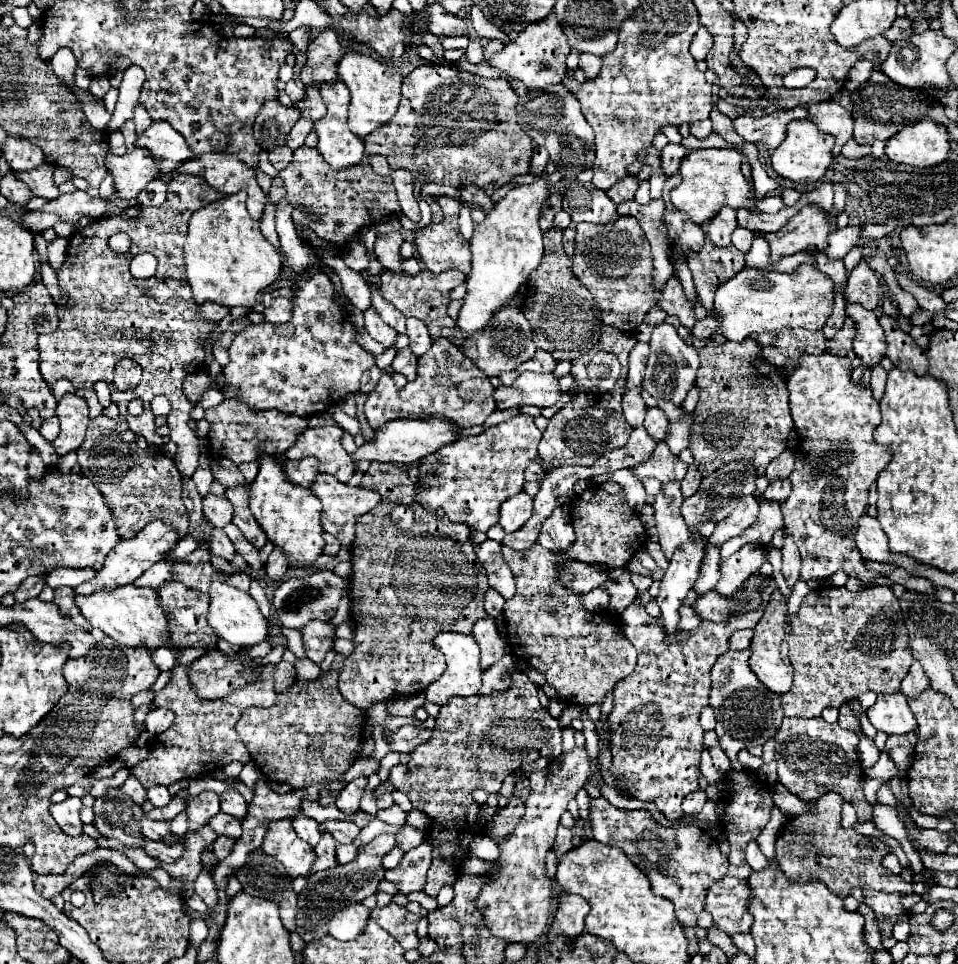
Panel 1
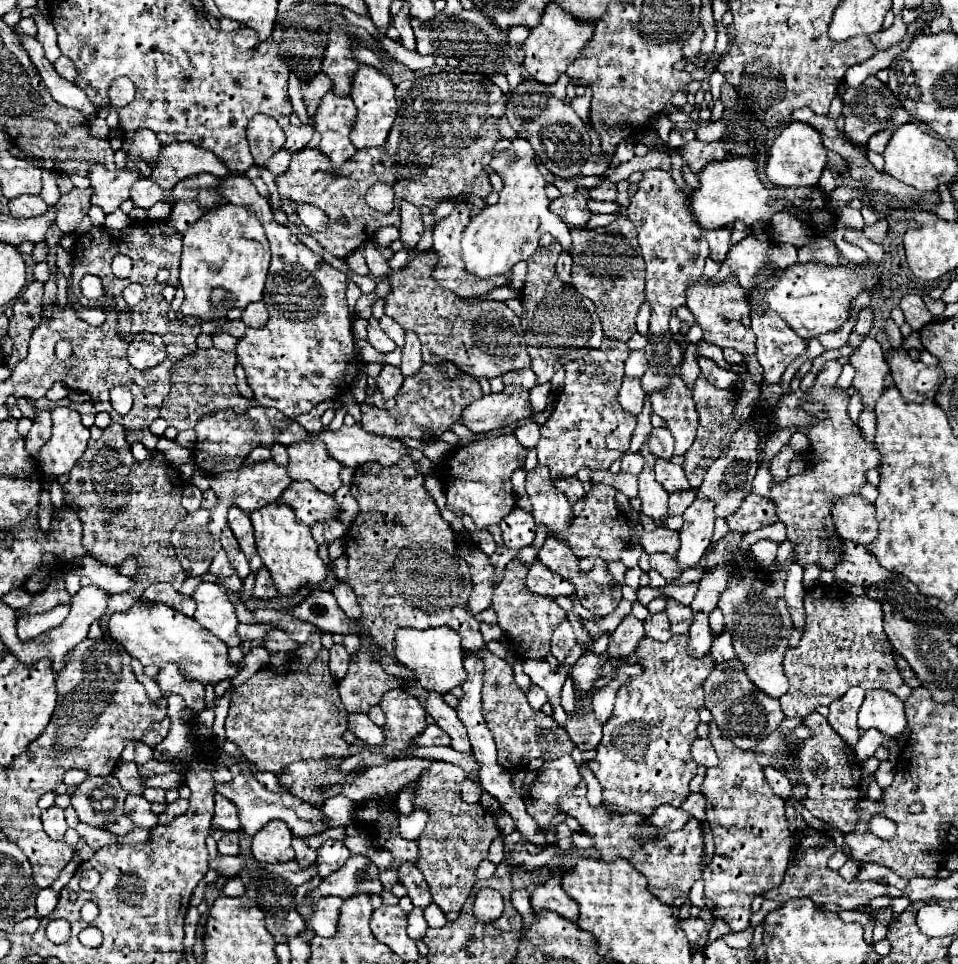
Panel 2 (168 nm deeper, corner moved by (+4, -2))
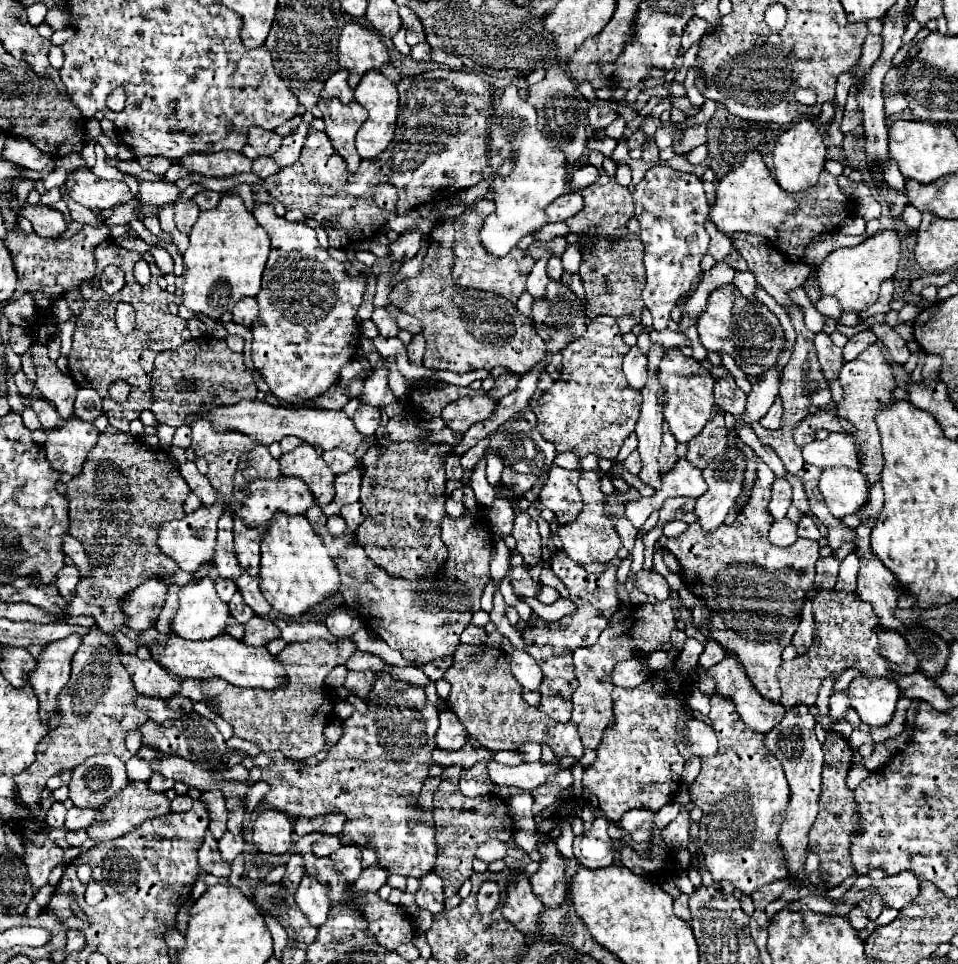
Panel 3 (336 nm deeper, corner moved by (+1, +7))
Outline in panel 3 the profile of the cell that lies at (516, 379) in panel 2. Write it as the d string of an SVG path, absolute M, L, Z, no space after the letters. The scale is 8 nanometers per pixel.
M504 373L504 375L500 375L496 379L496 387L492 389L492 397L500 397L502 399L504 395L512 393L516 389L518 381L520 381L520 375L516 375L516 373Z

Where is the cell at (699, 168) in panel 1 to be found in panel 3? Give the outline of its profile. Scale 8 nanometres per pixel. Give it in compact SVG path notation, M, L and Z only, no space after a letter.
M752 151L746 155L740 167L730 169L716 185L716 201L710 209L710 221L724 233L746 231L752 235L764 235L772 241L772 245L782 251L788 261L796 263L802 259L806 245L820 233L836 231L844 217L852 215L852 203L838 189L836 177L826 169L820 173L820 179L814 187L788 193L780 189L780 185L772 179L766 169L762 155Z

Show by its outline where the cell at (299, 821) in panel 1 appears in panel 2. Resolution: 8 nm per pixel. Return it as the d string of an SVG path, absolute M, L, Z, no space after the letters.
M295 836L293 842L291 842L291 846L293 846L293 850L295 850L295 860L301 862L301 866L309 866L309 862L315 862L315 858L317 858L317 850L309 848L309 846L305 844L303 838Z

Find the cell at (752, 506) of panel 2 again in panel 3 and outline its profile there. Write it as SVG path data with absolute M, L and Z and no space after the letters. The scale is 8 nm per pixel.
M776 479L772 485L772 497L768 503L768 511L772 519L782 519L786 515L790 507L790 499L792 499L792 487L788 485L788 481Z

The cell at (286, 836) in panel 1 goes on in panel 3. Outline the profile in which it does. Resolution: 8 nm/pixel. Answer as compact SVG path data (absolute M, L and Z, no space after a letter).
M264 809L252 823L252 841L258 851L284 855L292 845L292 821L288 813Z

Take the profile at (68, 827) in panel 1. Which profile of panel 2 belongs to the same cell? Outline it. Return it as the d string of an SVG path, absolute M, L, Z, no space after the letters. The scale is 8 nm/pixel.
M51 806L51 808L43 810L41 820L43 820L43 828L45 828L45 832L47 832L49 838L63 840L65 830L67 830L67 824L65 824L63 810L59 806Z

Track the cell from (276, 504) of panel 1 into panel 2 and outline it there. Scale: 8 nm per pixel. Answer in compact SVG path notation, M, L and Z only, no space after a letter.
M267 504L261 510L249 514L255 528L255 548L263 566L273 578L273 586L281 596L291 596L303 586L321 584L327 578L325 562L317 554L317 542L311 536L309 526L295 522L295 512L289 506Z

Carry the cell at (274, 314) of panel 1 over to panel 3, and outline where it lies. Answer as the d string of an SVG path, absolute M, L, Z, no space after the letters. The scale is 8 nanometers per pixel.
M242 297L232 309L232 321L250 327L252 321L258 317L258 311L260 311L260 307L254 297Z

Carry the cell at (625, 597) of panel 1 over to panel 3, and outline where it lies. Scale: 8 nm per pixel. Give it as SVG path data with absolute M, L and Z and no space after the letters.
M556 549L556 553L550 559L552 563L552 571L558 579L562 579L562 583L568 587L570 591L570 599L578 605L578 611L572 615L572 623L566 631L560 631L560 623L546 623L542 621L538 615L532 615L532 623L528 625L528 629L522 631L522 637L526 639L528 653L536 659L536 663L542 667L544 679L542 685L538 687L538 693L542 695L542 703L540 703L540 711L546 713L548 717L556 719L556 721L568 721L570 719L570 697L572 697L572 679L574 679L574 665L572 665L572 653L578 647L586 647L586 645L594 645L600 637L600 633L606 629L608 619L620 609L620 601L618 601L618 579L616 579L616 567L606 563L606 569L602 573L588 573L586 569L582 569L578 563L574 563L564 551Z

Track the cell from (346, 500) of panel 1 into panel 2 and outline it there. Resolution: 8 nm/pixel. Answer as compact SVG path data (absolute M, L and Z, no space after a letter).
M291 482L289 490L277 498L277 504L293 508L297 522L313 526L315 522L327 522L337 518L337 502L333 496L319 492L311 482Z

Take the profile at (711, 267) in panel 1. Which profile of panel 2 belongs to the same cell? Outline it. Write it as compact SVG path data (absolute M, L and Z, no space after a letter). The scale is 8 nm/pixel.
M699 280L697 284L689 286L685 306L691 310L697 324L701 326L703 340L719 348L735 348L737 352L741 352L745 356L751 378L759 384L763 380L763 370L761 370L761 364L757 362L755 334L751 330L751 318L749 318L749 304L741 286L735 280L725 282L721 286L709 286L707 280Z

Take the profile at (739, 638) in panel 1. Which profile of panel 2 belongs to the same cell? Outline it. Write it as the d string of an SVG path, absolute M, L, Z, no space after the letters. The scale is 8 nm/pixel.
M723 632L721 636L717 636L713 640L713 646L711 646L711 652L709 654L711 654L713 662L717 662L717 664L735 658L735 650L731 646L731 634L729 632Z

